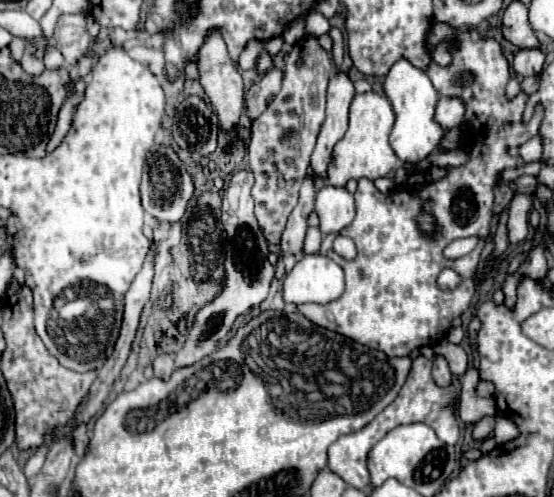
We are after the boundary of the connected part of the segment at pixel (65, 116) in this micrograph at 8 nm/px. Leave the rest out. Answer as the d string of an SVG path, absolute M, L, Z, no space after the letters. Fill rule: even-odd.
M78 80L78 88L74 88L74 96L68 96L66 102L64 102L64 106L60 108L58 122L56 122L56 130L54 130L54 134L52 134L52 138L50 138L50 142L48 142L48 146L46 146L46 152L52 152L52 150L62 142L62 138L66 136L66 132L68 132L68 128L70 128L70 120L72 120L74 108L76 108L78 100L82 100L84 86L86 86L86 82L84 82L84 80Z

